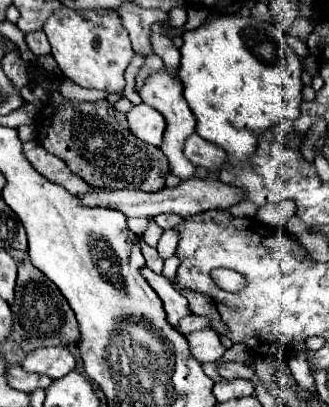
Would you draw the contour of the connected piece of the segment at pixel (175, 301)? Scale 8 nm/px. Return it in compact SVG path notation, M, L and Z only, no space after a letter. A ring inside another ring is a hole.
M142 268L140 274L146 278L146 282L152 286L152 290L160 296L160 300L164 302L164 310L166 310L166 318L172 326L178 324L178 320L182 316L188 316L190 314L190 308L188 308L188 300L172 286L172 282L168 282L164 276L160 274L154 274L150 268Z

